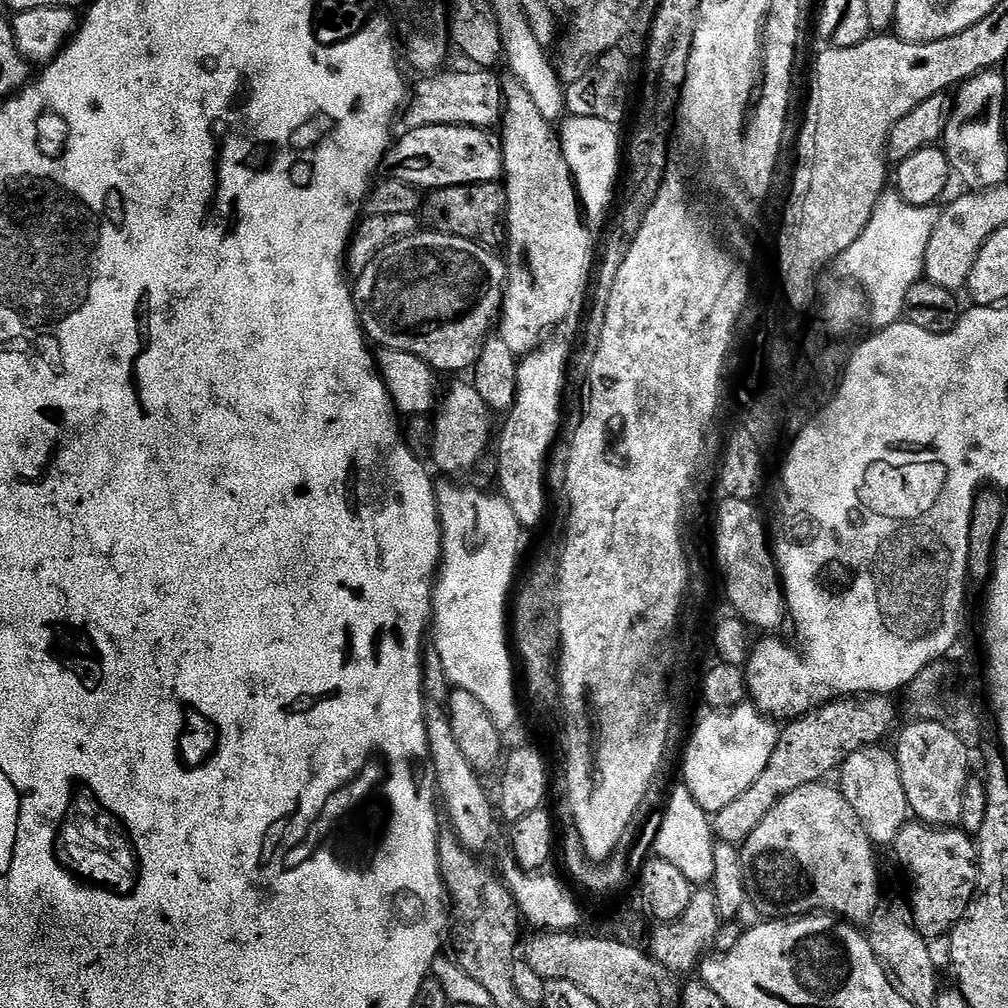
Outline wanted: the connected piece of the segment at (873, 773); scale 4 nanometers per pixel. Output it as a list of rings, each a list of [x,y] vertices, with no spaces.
[[[884,746],[863,748],[850,754],[839,769],[838,787],[844,793],[846,802],[854,806],[854,814],[862,822],[866,834],[877,845],[891,845],[901,830],[910,823],[910,809],[906,790],[902,786],[902,774],[891,751]]]

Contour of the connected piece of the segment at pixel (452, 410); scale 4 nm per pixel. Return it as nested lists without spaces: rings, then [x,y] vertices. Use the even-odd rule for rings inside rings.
[[[464,378],[460,380],[452,389],[448,392],[448,397],[443,397],[442,403],[439,405],[438,413],[440,417],[435,417],[432,425],[432,454],[430,457],[431,463],[436,463],[442,471],[445,472],[445,477],[456,478],[459,472],[468,472],[480,459],[484,456],[484,451],[488,448],[488,439],[493,439],[494,428],[492,432],[492,420],[490,410],[486,406],[486,402],[482,402],[482,394],[478,394],[475,383],[464,381]]]

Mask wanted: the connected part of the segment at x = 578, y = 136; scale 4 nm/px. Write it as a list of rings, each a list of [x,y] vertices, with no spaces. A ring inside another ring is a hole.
[[[568,116],[558,128],[566,166],[570,166],[572,181],[580,196],[580,206],[592,226],[597,226],[607,218],[612,208],[612,199],[616,196],[616,179],[622,176],[622,136],[620,140],[616,132],[619,132],[617,125],[602,118],[585,116]]]

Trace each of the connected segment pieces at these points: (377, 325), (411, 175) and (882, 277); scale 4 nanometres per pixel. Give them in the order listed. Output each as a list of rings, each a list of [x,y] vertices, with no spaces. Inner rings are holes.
[[[439,230],[417,231],[414,236],[407,236],[401,240],[395,239],[376,255],[370,262],[370,266],[366,266],[366,270],[358,278],[358,283],[354,288],[356,298],[356,311],[360,314],[360,324],[364,328],[365,337],[373,345],[380,348],[393,348],[394,350],[406,350],[406,354],[414,354],[418,358],[422,358],[422,362],[426,362],[430,367],[436,369],[437,373],[444,372],[460,372],[456,374],[464,374],[464,371],[475,369],[478,358],[482,354],[482,346],[488,341],[490,333],[493,331],[494,325],[500,319],[500,313],[504,311],[504,291],[508,289],[508,266],[503,259],[500,260],[496,256],[491,256],[489,249],[482,244],[475,244],[466,238],[458,238],[450,236],[446,232]]]
[[[422,126],[408,128],[405,136],[395,141],[384,157],[383,167],[393,180],[401,180],[421,190],[435,190],[463,184],[495,184],[504,175],[504,155],[500,141],[489,129],[470,126]]]
[[[886,190],[874,206],[866,230],[858,234],[858,242],[840,256],[838,267],[868,298],[873,329],[889,328],[903,317],[904,299],[910,294],[910,286],[924,276],[924,255],[930,234],[934,234],[937,215],[935,207],[910,206],[895,190]]]

